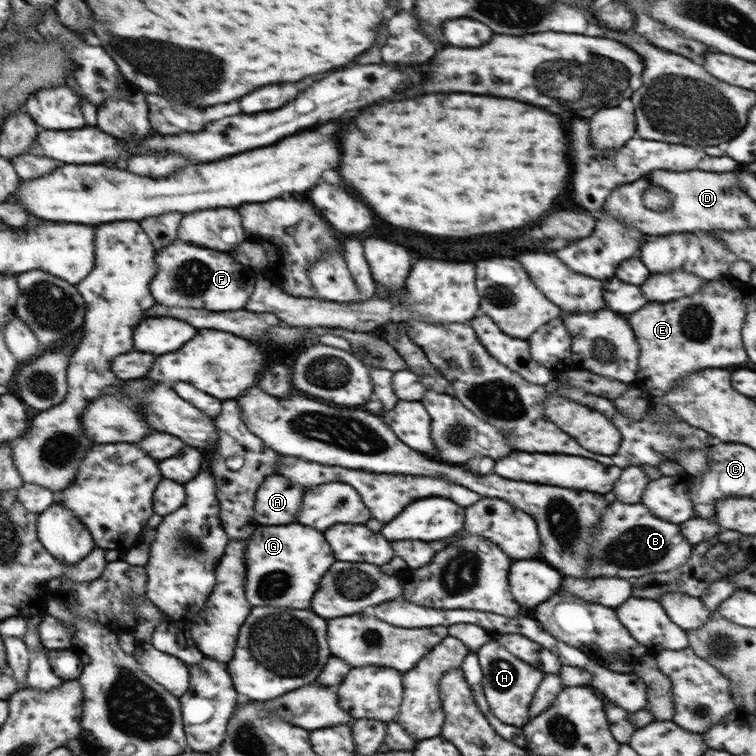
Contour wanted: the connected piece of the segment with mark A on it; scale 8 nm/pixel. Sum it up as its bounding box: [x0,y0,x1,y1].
[254,474,310,526]

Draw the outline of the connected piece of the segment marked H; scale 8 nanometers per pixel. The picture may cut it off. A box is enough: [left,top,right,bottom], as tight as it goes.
[474,640,544,727]

